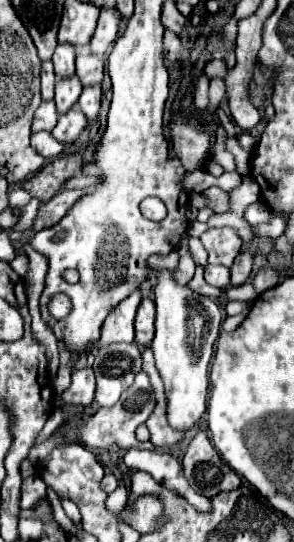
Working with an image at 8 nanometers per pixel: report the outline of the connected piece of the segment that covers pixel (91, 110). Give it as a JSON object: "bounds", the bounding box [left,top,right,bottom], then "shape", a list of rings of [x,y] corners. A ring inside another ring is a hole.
{"bounds":[78,85,100,121],"shape":[[[88,85],[82,91],[82,97],[78,99],[80,111],[86,115],[88,121],[96,121],[100,111],[100,85]]]}

